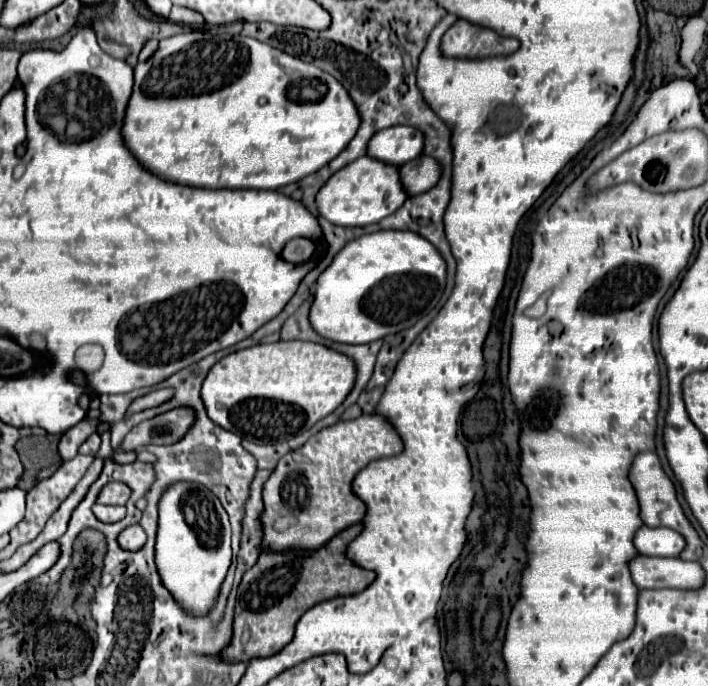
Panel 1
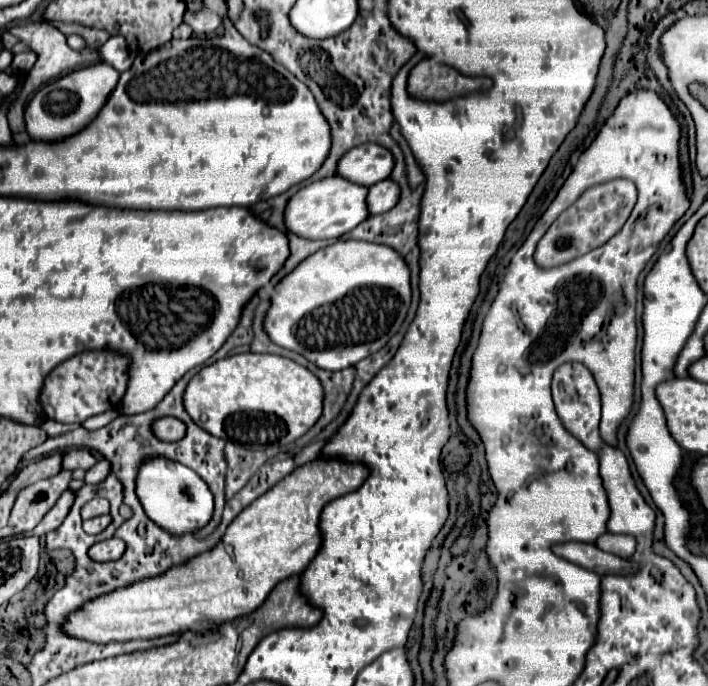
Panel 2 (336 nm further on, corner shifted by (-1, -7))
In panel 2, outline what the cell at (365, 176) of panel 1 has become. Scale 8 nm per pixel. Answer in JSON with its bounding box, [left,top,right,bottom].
[283,176,369,240]

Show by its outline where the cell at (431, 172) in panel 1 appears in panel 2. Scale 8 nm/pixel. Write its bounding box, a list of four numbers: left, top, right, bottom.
[367,180,399,214]

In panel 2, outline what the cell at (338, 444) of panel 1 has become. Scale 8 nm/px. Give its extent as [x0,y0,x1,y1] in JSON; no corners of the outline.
[61,458,367,644]

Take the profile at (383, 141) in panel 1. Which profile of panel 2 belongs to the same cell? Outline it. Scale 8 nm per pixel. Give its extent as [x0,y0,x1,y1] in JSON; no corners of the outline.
[337,142,393,188]

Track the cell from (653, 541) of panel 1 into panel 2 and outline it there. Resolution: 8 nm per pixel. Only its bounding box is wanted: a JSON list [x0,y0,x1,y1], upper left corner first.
[595,534,635,558]

